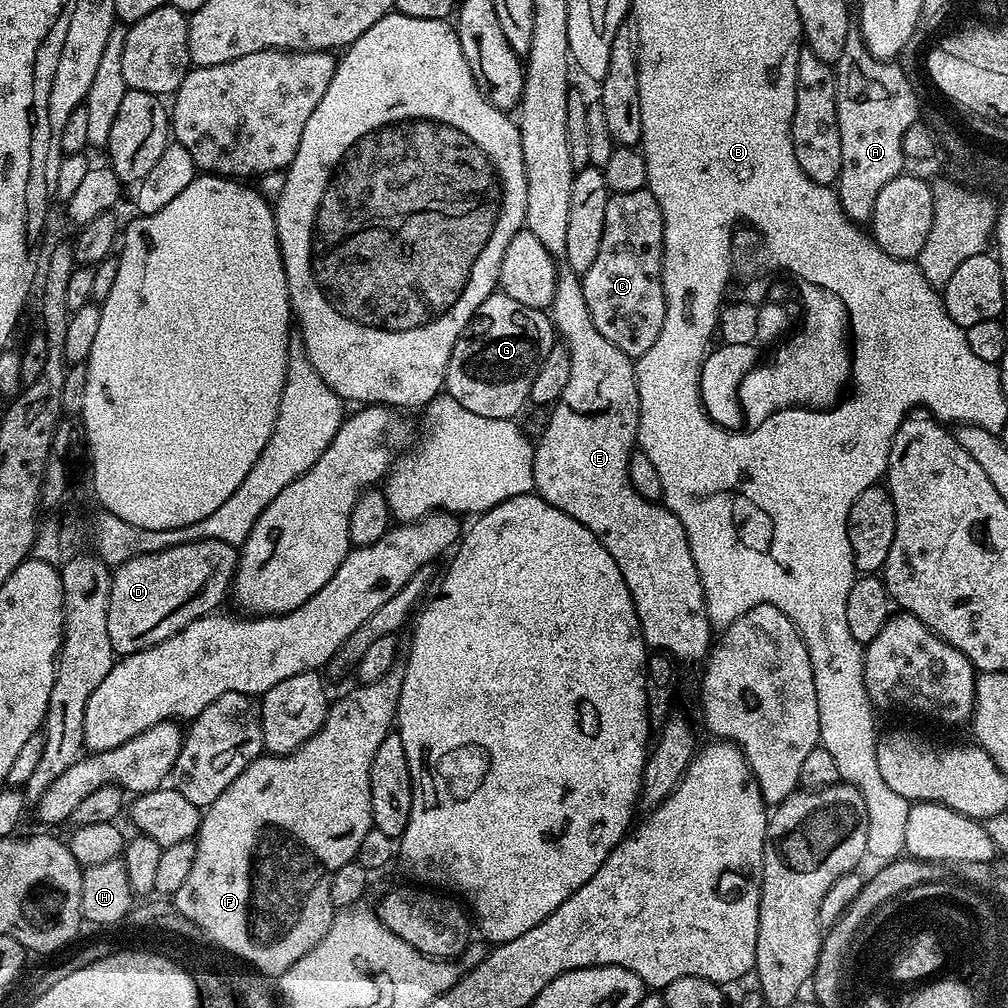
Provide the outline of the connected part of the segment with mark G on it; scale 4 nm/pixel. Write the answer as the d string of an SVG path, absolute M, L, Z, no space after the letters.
M497 290L478 306L466 330L458 342L454 342L444 375L447 395L462 402L473 414L482 414L482 418L510 420L519 417L524 404L529 403L534 374L538 374L546 354L550 354L557 343L558 333L547 311L526 306Z

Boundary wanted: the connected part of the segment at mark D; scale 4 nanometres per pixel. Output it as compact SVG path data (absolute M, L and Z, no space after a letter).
M199 540L122 562L122 566L112 572L108 595L106 630L110 630L113 653L128 656L162 642L165 633L156 632L156 628L162 627L183 604L190 603L207 584L212 588L231 589L237 559L237 545L217 540Z

